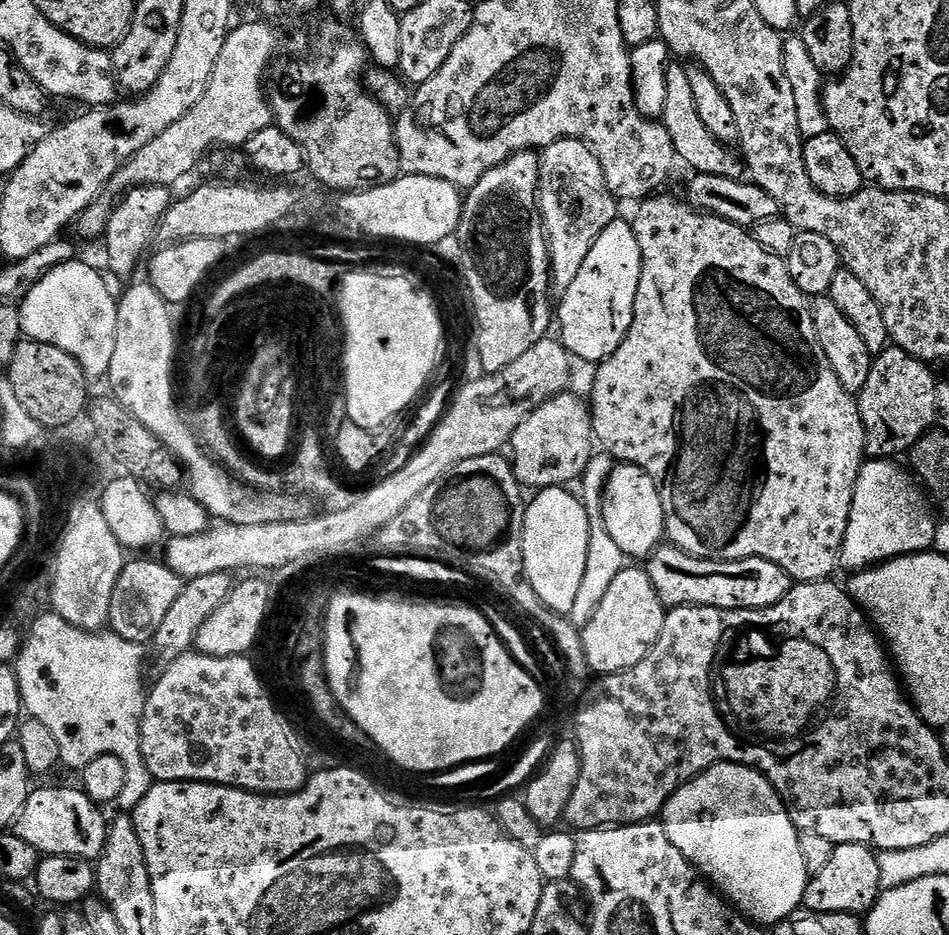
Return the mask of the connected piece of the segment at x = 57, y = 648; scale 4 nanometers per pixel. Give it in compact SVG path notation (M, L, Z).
M55 614L37 616L31 621L28 630L28 636L26 632L14 661L23 711L28 712L31 719L42 722L42 726L46 726L46 730L54 734L54 739L58 741L60 762L65 769L83 770L90 766L90 762L94 762L94 758L103 756L122 758L122 766L126 766L126 786L122 789L122 794L118 794L116 804L124 807L121 809L125 813L132 813L138 802L146 798L154 783L140 753L140 727L146 699L145 649L134 642L126 642L126 638L111 630L87 632L75 628L73 624L66 622L66 618Z

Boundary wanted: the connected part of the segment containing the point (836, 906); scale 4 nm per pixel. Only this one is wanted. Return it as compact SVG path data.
M838 844L822 874L810 877L803 907L809 912L867 914L880 899L881 891L877 853L861 844Z

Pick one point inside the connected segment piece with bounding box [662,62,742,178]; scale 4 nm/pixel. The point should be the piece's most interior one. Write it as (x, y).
(693, 143)

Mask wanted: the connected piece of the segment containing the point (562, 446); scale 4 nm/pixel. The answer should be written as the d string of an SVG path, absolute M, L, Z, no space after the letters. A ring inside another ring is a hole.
M565 390L535 408L511 438L510 463L516 472L516 479L525 489L539 490L571 485L571 480L579 481L583 477L592 460L592 413L585 401L583 404L570 393L571 391Z

